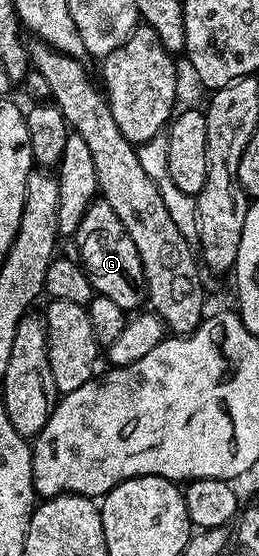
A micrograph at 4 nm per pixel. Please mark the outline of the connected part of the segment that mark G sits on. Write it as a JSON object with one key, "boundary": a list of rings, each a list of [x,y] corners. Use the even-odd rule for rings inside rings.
{"boundary":[[[102,196],[96,197],[89,204],[85,216],[81,216],[73,241],[79,245],[78,261],[98,297],[113,300],[113,304],[121,304],[121,308],[128,312],[135,312],[139,305],[144,305],[147,287],[143,285],[143,265],[137,244],[133,244],[125,224],[121,224],[121,216],[113,212],[113,207]]]}

